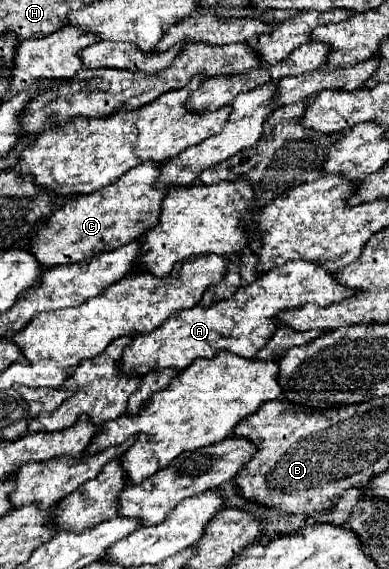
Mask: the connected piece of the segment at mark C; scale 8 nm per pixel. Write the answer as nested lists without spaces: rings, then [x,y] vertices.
[[[155,161],[141,163],[125,173],[119,181],[97,193],[71,197],[33,237],[29,249],[35,253],[37,261],[47,269],[83,261],[91,255],[91,251],[101,253],[117,249],[153,229],[159,223],[161,203],[167,193],[167,189],[153,189],[153,181],[157,181],[157,171],[161,171],[161,165],[163,163]]]

